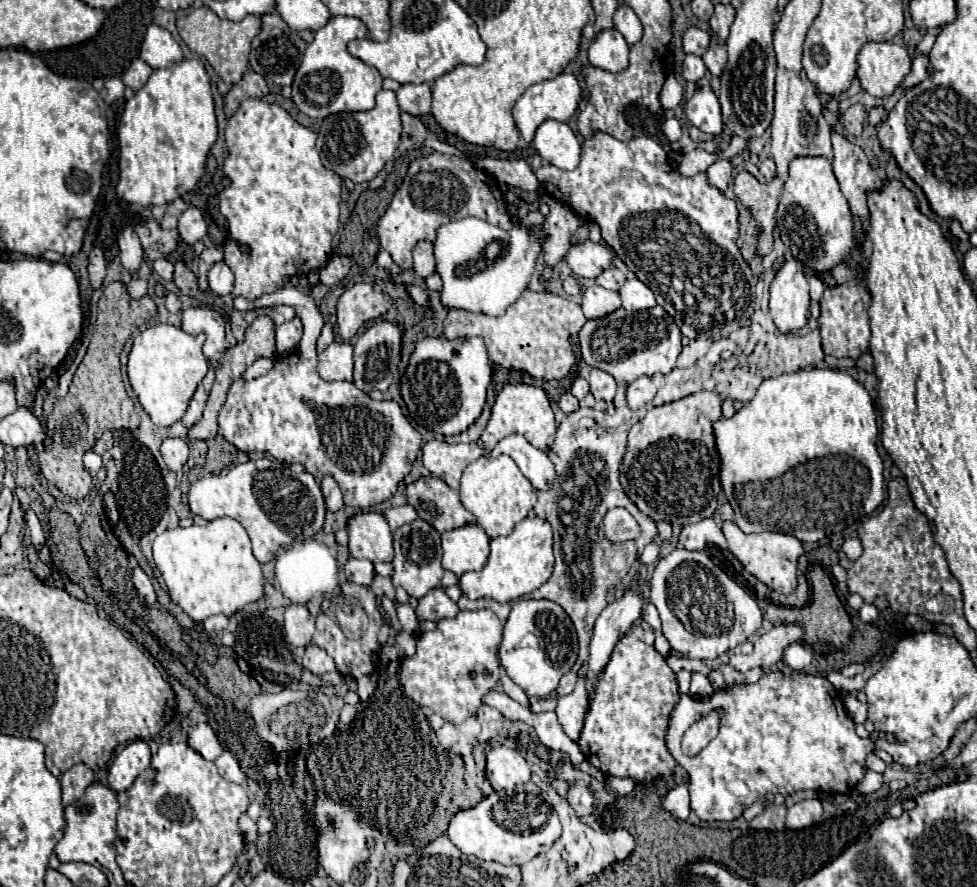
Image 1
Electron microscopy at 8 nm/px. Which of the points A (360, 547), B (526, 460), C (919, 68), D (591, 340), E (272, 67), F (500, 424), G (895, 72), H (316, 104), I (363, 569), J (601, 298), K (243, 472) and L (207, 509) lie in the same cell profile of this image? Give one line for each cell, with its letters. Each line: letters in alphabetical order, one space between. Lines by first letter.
A
B
C
D
E
F
G
H
I
J
K L

